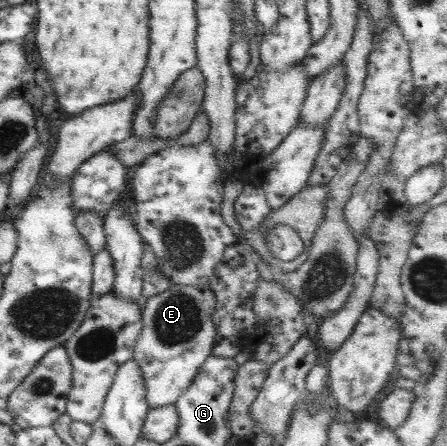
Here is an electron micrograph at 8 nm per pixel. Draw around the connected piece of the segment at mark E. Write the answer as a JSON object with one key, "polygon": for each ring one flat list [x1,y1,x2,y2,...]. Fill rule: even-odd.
{"polygon":[[208,283,171,284,165,291,149,296,145,302,141,316,143,328,131,360,137,362,143,372,150,410,174,404,190,388,205,360,212,356,217,336,213,323,215,304,217,299]]}

